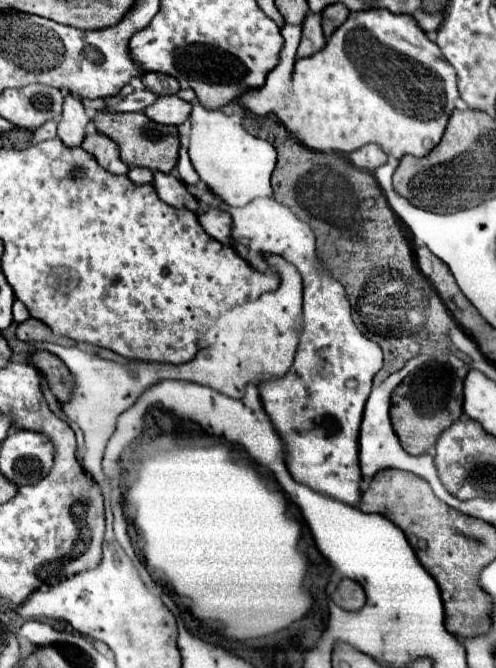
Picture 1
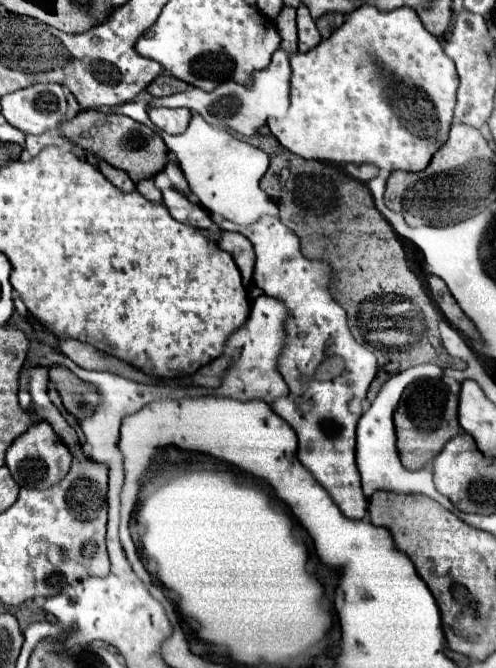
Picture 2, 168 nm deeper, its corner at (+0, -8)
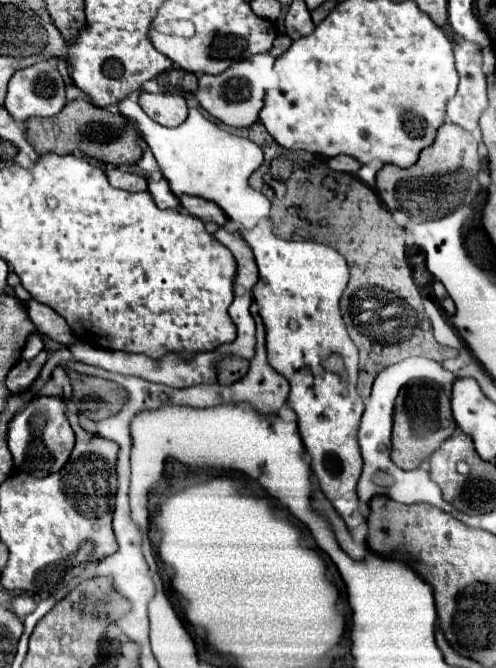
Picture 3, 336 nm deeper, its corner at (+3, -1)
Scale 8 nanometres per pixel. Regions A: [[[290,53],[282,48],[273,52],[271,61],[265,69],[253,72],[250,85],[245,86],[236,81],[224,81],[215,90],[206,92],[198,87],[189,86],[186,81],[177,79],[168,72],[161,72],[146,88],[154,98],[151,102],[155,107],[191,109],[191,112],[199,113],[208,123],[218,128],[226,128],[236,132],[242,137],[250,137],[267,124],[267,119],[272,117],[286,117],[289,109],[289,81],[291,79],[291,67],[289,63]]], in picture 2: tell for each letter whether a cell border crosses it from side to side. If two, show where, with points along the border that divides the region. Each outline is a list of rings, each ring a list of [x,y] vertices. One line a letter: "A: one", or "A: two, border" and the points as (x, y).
A: two, border (189, 87), (174, 94), (154, 98)

